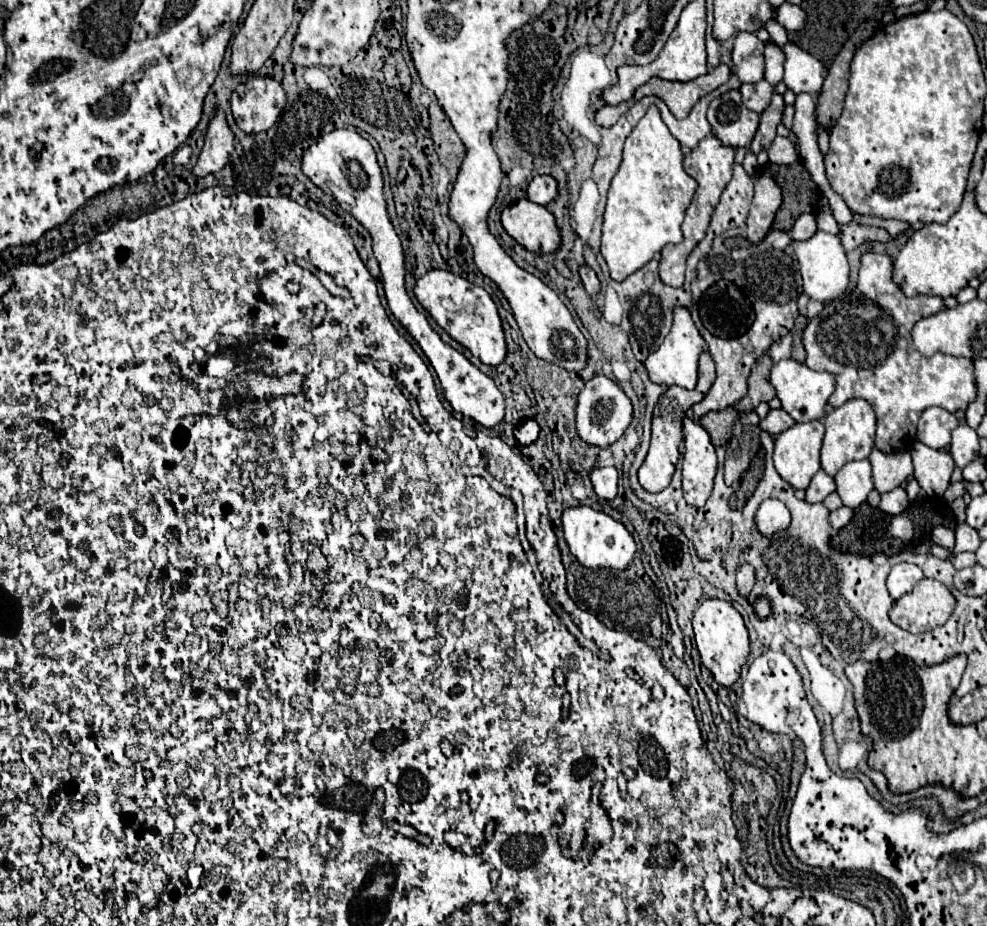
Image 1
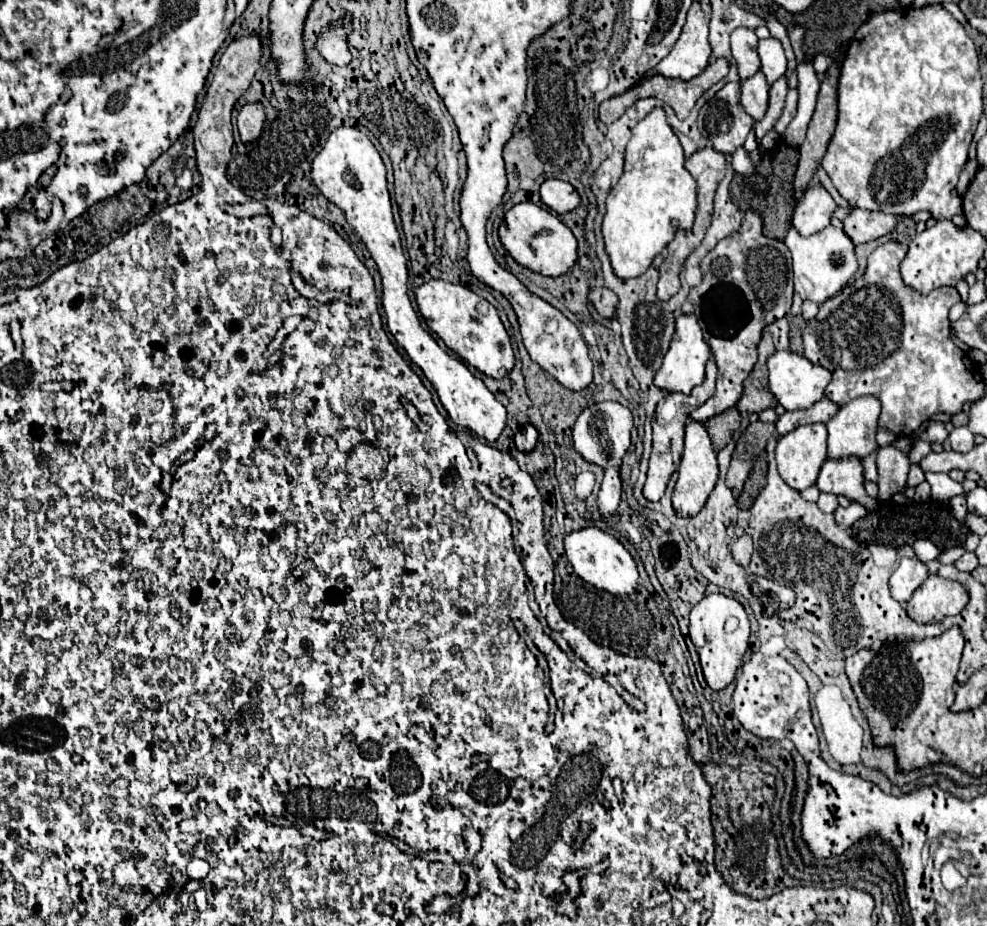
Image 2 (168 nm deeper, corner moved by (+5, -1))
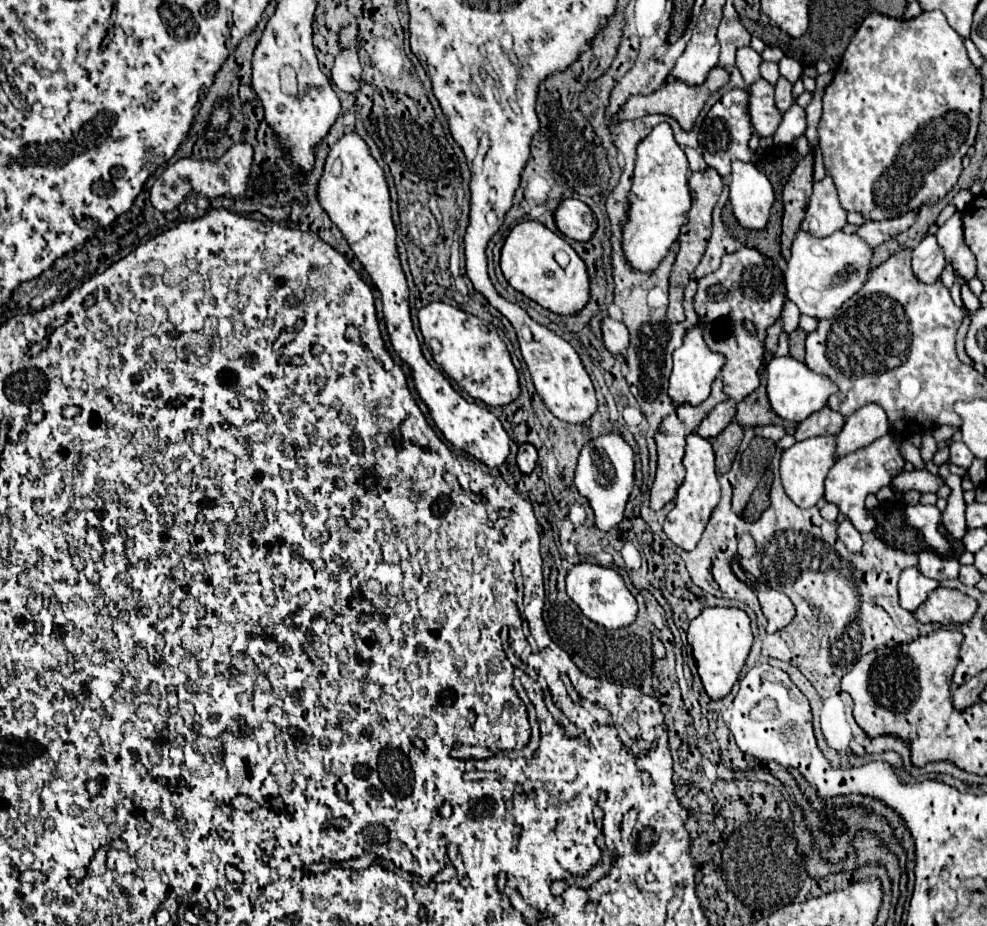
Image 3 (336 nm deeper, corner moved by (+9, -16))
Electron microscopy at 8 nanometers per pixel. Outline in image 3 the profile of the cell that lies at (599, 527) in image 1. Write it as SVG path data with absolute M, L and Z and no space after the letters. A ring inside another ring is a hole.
M577 564L567 574L567 594L581 608L581 612L603 626L605 630L619 630L629 626L637 618L637 602L625 588L623 578L611 570L597 564Z

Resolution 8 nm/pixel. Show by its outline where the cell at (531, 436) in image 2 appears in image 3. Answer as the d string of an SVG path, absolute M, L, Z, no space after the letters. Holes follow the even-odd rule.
M521 444L519 454L517 454L517 466L523 474L531 474L537 462L537 450L533 444Z

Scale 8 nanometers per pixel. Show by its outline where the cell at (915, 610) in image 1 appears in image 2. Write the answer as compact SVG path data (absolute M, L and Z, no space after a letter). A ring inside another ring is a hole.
M929 575L907 601L907 615L917 623L937 623L947 615L957 615L969 597L957 581Z

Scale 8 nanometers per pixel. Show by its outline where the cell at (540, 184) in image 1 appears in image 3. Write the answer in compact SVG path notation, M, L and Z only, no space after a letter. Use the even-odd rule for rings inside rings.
M575 198L563 200L555 212L557 228L571 240L587 242L597 230L597 218L593 216L591 208Z

